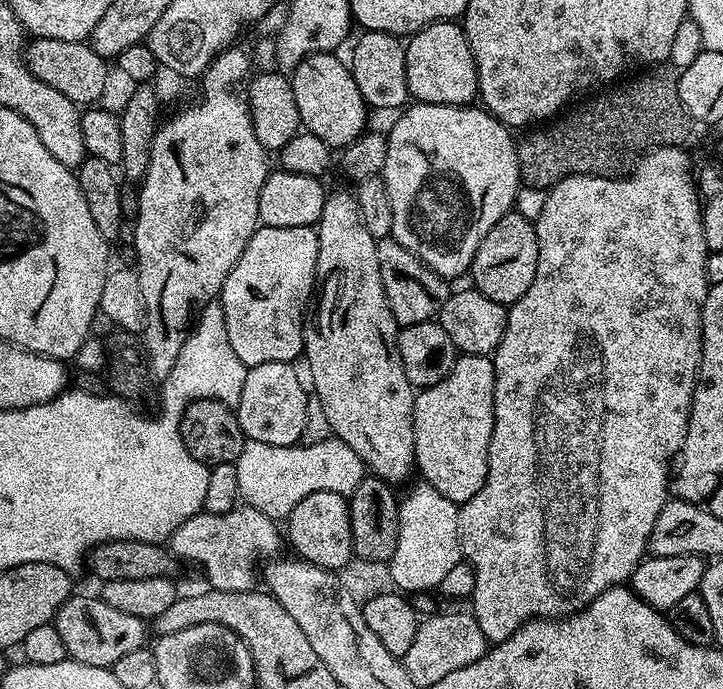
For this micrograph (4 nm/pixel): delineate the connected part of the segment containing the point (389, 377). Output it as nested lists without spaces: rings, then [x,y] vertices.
[[[329,191],[325,195],[316,237],[320,247],[316,263],[317,281],[312,288],[310,311],[304,322],[302,353],[303,359],[308,359],[308,372],[312,375],[311,391],[322,402],[331,435],[346,442],[346,446],[358,454],[371,475],[381,476],[389,484],[399,486],[408,475],[413,475],[416,463],[412,425],[414,389],[406,378],[406,370],[402,370],[402,358],[396,349],[398,325],[382,286],[376,253],[377,241],[370,230],[366,230],[358,202],[351,191]]]

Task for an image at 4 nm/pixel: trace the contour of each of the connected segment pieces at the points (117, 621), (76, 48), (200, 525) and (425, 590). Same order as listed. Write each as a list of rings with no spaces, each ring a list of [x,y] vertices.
[[[99,595],[69,596],[68,601],[56,611],[54,625],[71,659],[86,666],[106,669],[111,669],[112,664],[122,658],[122,654],[145,647],[147,640],[144,639],[150,636],[150,628],[145,621],[134,614],[114,610],[114,606],[110,606]]]
[[[36,38],[25,47],[24,60],[29,70],[46,86],[54,86],[77,106],[92,106],[104,92],[108,84],[108,68],[105,57],[99,56],[91,43],[58,38]]]
[[[237,506],[232,508],[228,513],[210,513],[200,511],[197,516],[192,516],[178,530],[174,530],[172,536],[168,537],[166,544],[177,561],[193,564],[196,568],[204,571],[204,576],[208,579],[207,587],[209,589],[217,588],[223,592],[250,592],[257,587],[258,572],[252,569],[252,563],[259,556],[263,558],[272,558],[277,555],[282,544],[282,532],[278,529],[277,521],[262,514],[257,508],[247,506]]]
[[[417,482],[400,500],[400,525],[398,526],[398,542],[394,546],[392,559],[387,561],[388,576],[395,587],[404,594],[428,594],[439,589],[442,578],[446,578],[456,563],[462,560],[460,551],[460,535],[458,534],[459,507],[450,502],[450,498],[442,498],[434,486]]]

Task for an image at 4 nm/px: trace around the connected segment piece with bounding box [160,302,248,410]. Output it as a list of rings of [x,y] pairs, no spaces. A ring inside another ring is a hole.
[[[209,302],[203,305],[194,327],[185,338],[178,362],[174,362],[170,374],[162,381],[161,388],[164,389],[160,392],[160,400],[168,408],[182,410],[195,400],[219,397],[220,384],[232,384],[232,396],[239,398],[247,373],[248,368],[240,361],[238,354],[234,354],[234,346],[230,346],[222,306],[218,302]]]

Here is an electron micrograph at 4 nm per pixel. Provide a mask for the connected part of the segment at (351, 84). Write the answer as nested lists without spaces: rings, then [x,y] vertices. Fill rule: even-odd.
[[[318,52],[306,56],[290,72],[294,98],[298,102],[300,123],[307,131],[313,132],[333,150],[343,150],[354,143],[366,131],[370,109],[364,103],[362,94],[352,77],[352,69],[332,52]]]

